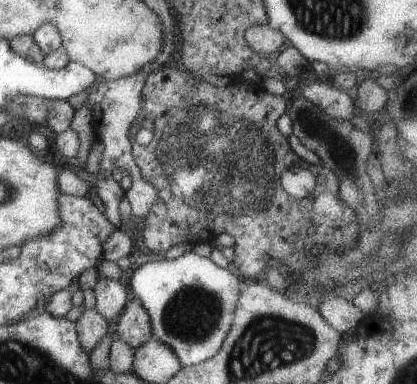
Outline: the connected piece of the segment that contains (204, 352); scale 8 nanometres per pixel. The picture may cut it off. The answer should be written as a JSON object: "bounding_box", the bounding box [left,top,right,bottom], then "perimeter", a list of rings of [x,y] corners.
{"bounding_box":[131,251,245,367],"perimeter":[[[193,251],[176,259],[144,262],[131,276],[131,290],[145,307],[152,334],[169,346],[182,367],[213,358],[234,321],[245,281],[233,268],[221,268]]]}

